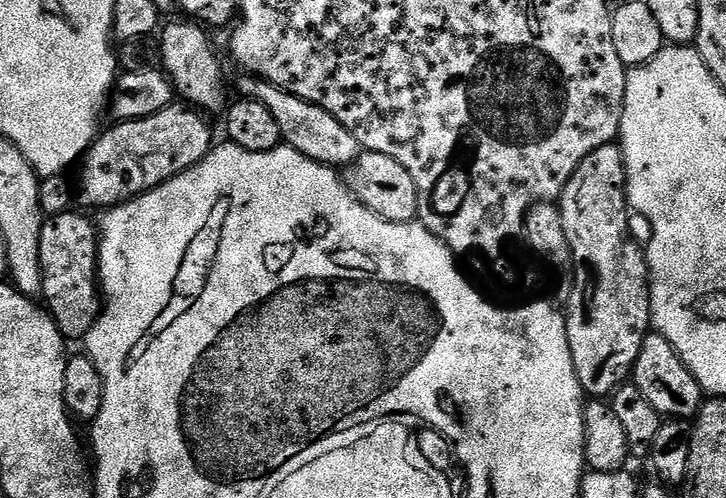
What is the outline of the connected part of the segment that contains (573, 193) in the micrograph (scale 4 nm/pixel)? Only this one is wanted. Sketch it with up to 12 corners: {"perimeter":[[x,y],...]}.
{"perimeter":[[624,153],[581,162],[558,201],[580,387],[632,380],[652,328],[628,233]]}

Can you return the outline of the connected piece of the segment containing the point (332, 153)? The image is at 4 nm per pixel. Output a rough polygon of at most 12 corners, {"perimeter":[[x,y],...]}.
{"perimeter":[[251,74],[239,95],[262,102],[281,141],[337,170],[358,138],[322,110]]}

